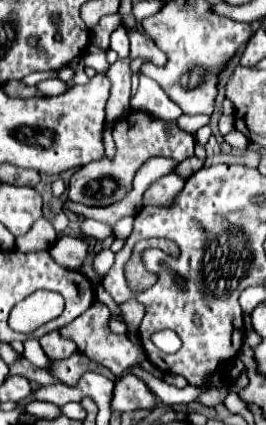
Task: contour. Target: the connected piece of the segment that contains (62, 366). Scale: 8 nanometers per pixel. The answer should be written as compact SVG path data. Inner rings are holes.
M76 351L72 357L68 357L68 359L60 359L60 361L52 361L52 363L50 363L50 373L52 373L52 377L56 377L56 379L58 379L60 383L64 383L64 385L76 385L78 379L80 379L84 373L88 373L88 371L102 373L102 375L106 375L108 379L116 379L110 371L106 371L106 367L102 367L102 365L86 359L86 355L82 355L82 353L78 353L78 351Z

